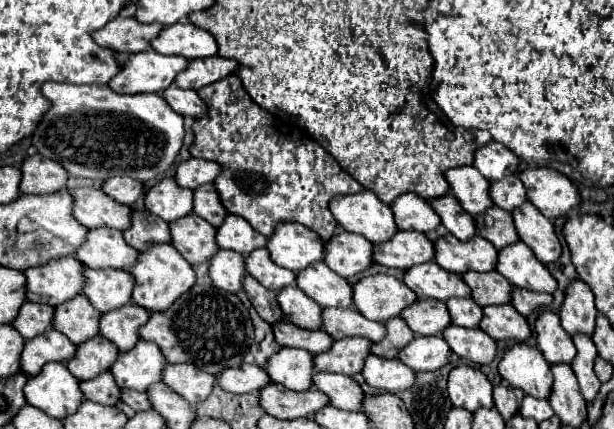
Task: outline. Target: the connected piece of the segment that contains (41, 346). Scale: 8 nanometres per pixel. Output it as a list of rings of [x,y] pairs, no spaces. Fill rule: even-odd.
[[[56,329],[44,331],[40,337],[26,341],[22,351],[22,371],[36,375],[48,361],[68,363],[76,355],[76,345],[64,337],[64,333],[56,333]]]

